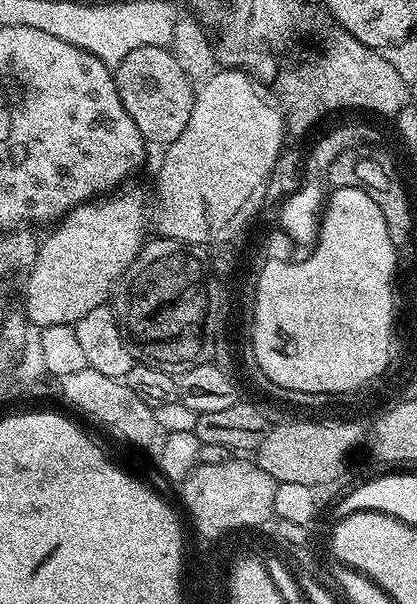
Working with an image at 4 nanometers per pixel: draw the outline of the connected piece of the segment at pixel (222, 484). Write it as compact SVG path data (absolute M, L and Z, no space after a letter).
M232 457L224 465L200 465L189 477L180 484L182 503L194 522L194 527L202 535L222 535L225 531L232 533L239 530L242 523L255 523L263 516L274 513L275 481L264 469L260 469L257 462L245 463L245 458Z

